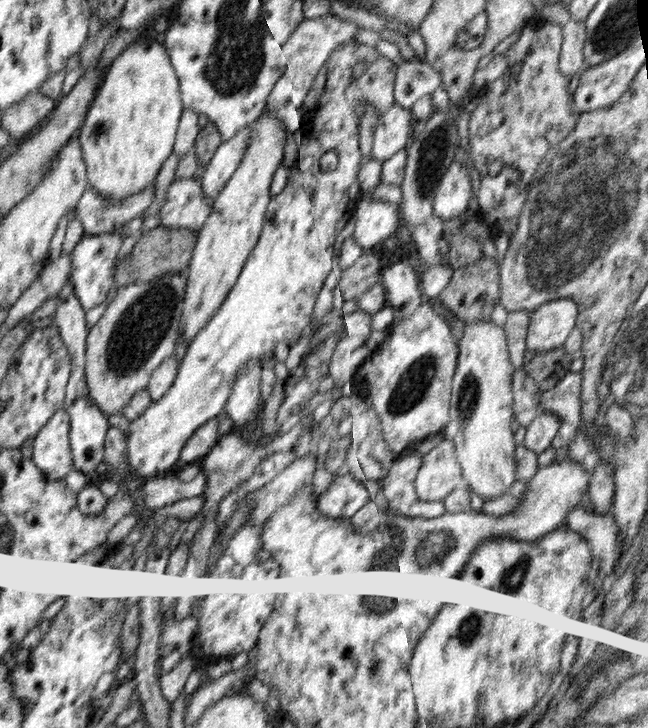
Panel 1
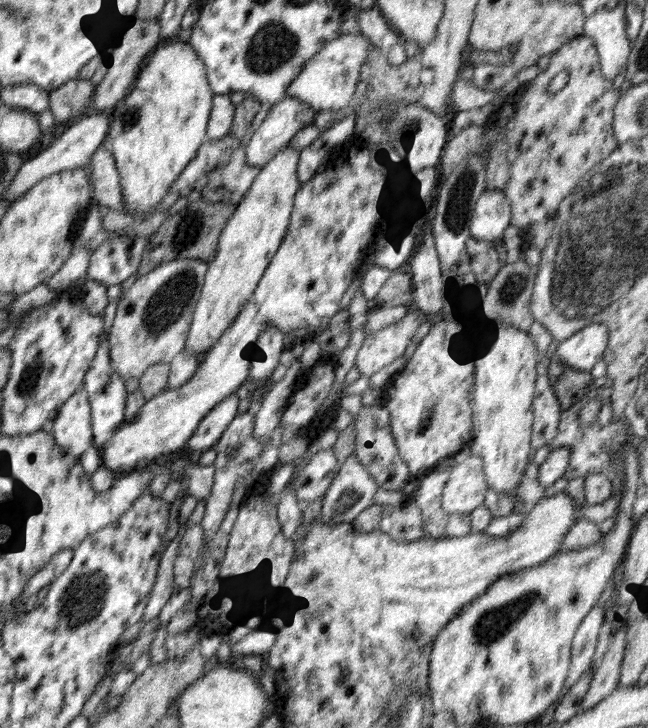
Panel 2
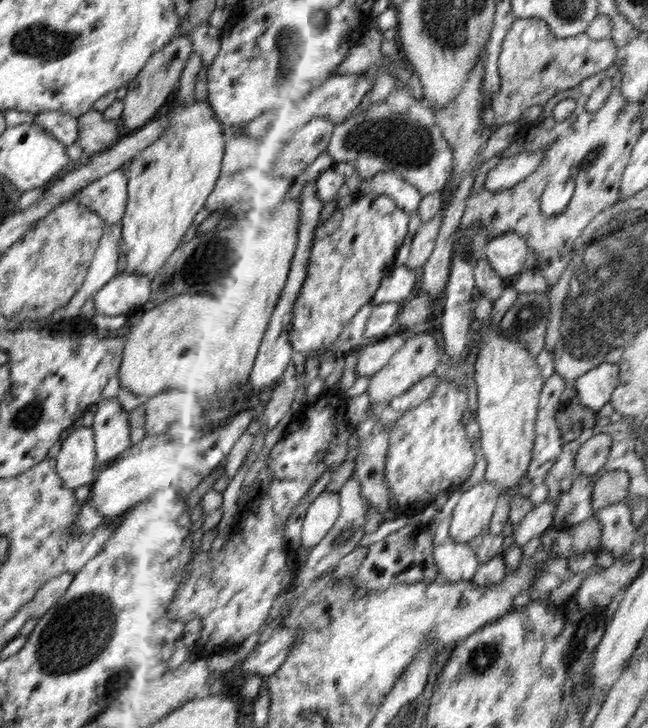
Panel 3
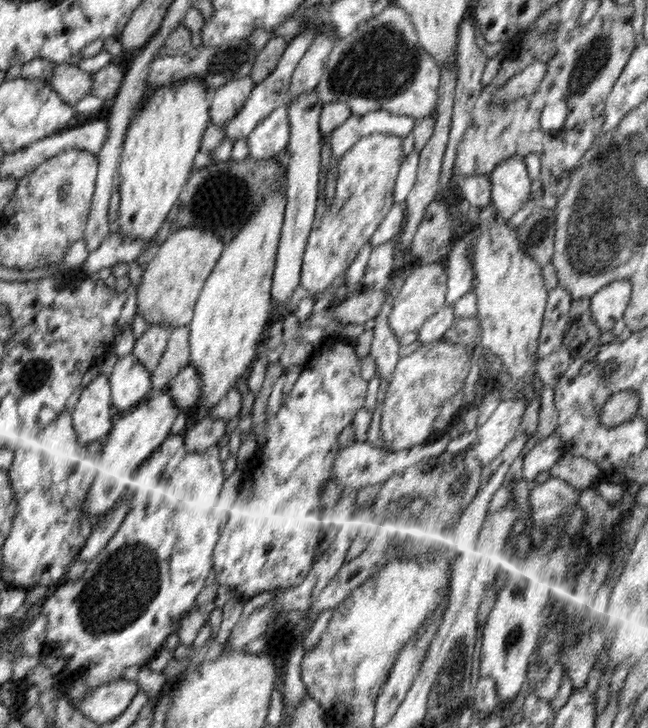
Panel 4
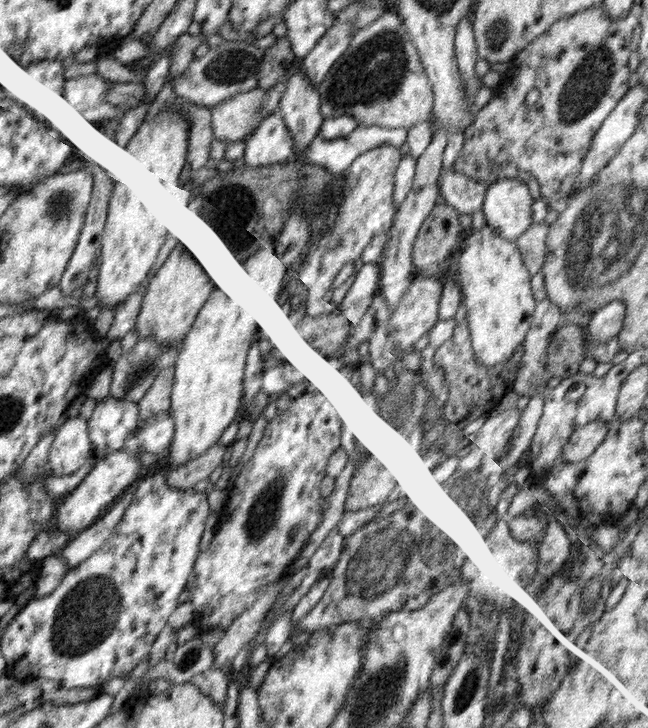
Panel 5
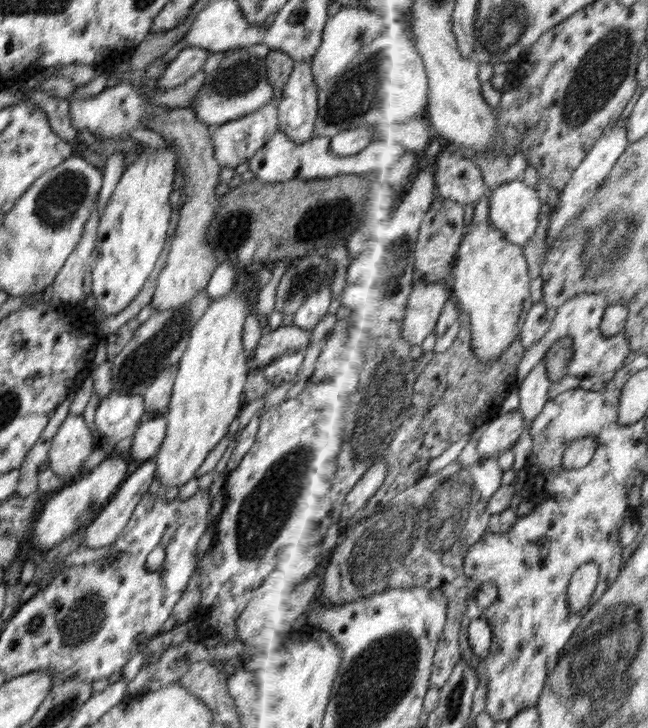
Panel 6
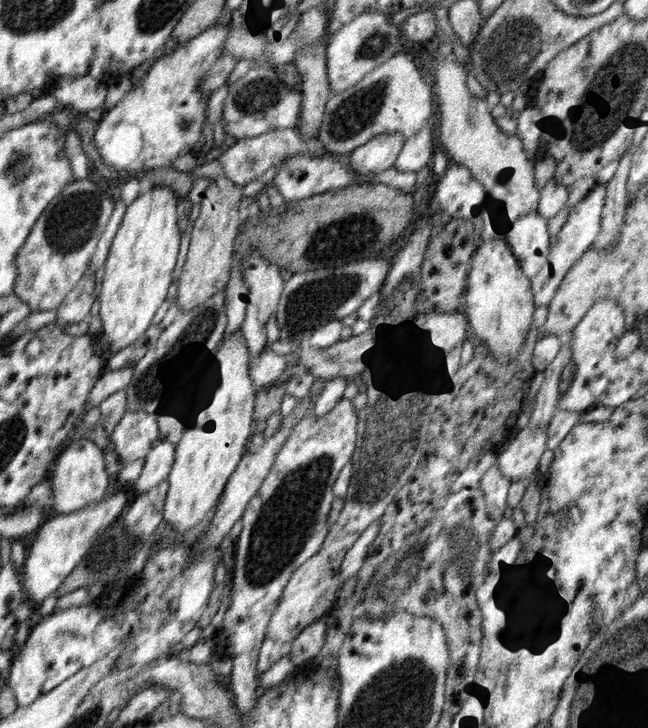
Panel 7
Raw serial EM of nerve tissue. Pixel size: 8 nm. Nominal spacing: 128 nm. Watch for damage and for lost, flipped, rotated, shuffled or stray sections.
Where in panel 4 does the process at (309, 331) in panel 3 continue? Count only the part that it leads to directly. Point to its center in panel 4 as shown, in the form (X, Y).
(364, 179)

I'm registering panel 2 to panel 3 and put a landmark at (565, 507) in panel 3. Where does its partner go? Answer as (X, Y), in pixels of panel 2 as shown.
(564, 468)

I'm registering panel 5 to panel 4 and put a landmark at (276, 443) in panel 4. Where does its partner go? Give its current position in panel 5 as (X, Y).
(259, 478)

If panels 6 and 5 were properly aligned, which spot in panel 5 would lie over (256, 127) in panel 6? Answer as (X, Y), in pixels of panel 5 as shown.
(259, 108)

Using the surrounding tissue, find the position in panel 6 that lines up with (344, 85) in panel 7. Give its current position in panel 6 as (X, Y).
(336, 65)

